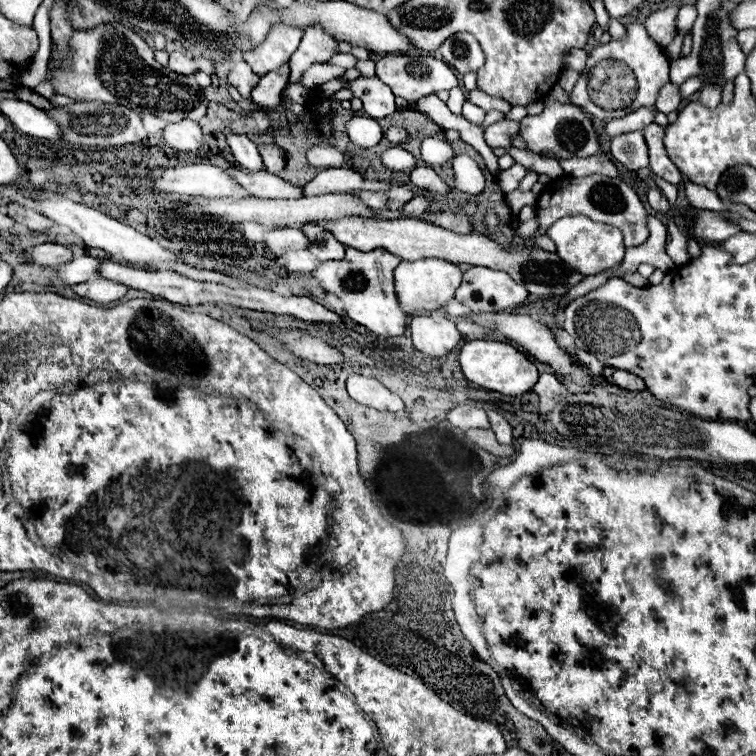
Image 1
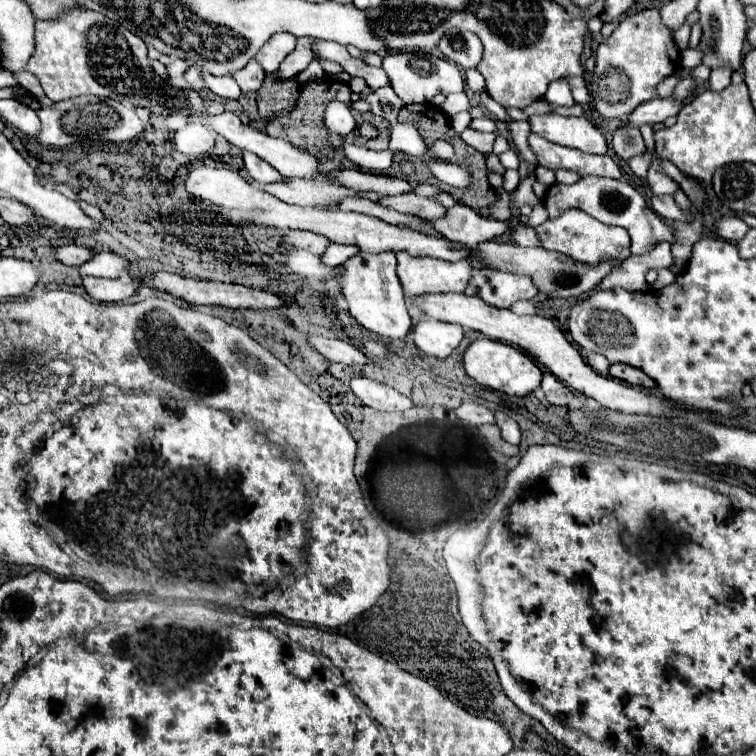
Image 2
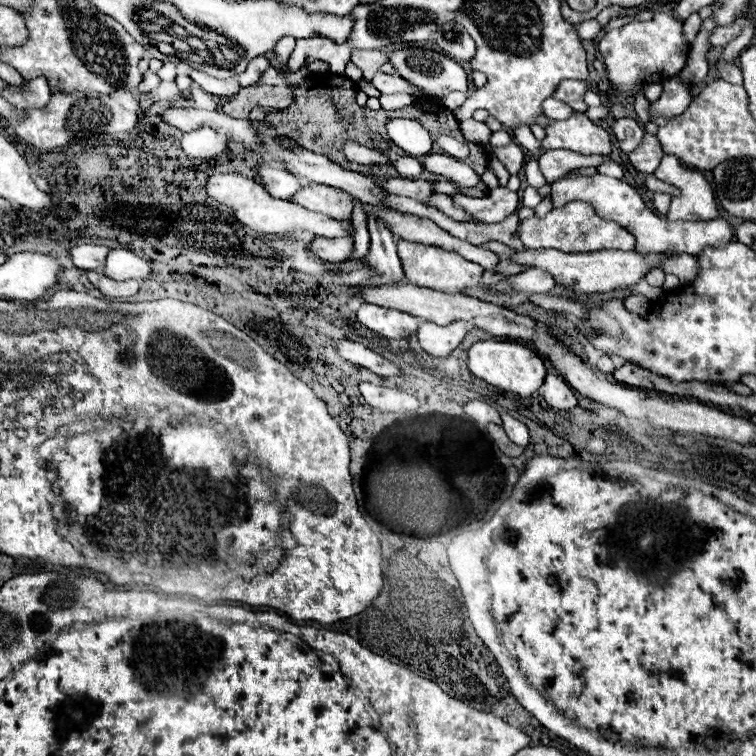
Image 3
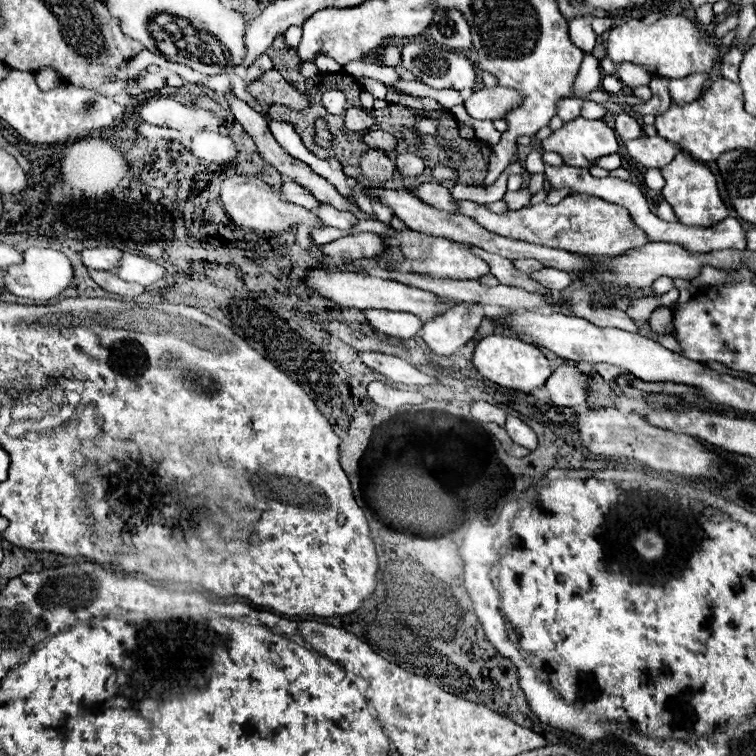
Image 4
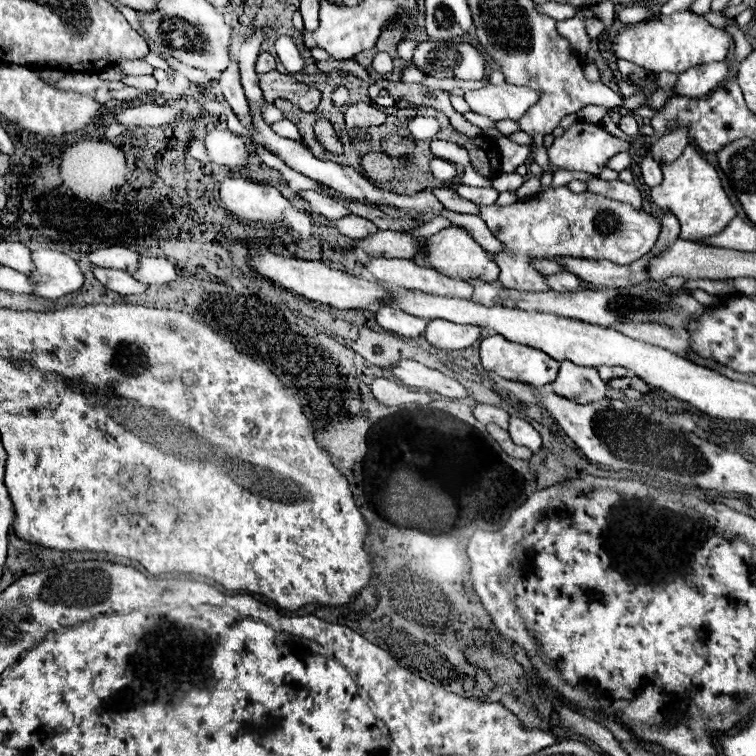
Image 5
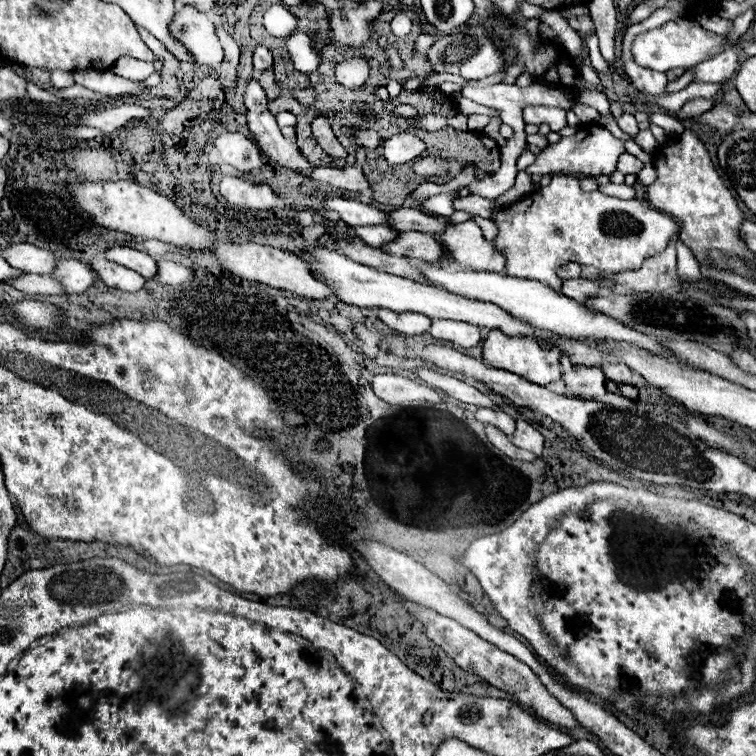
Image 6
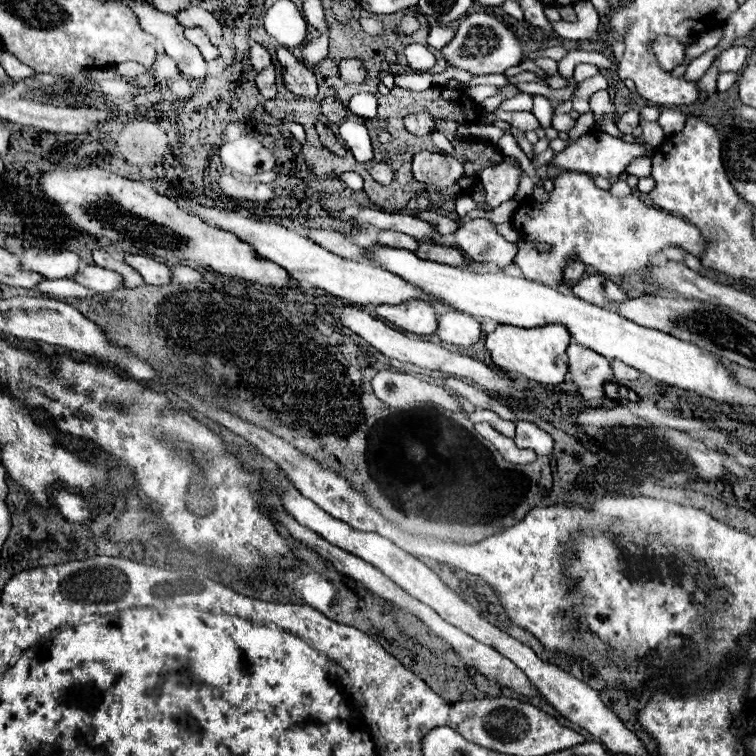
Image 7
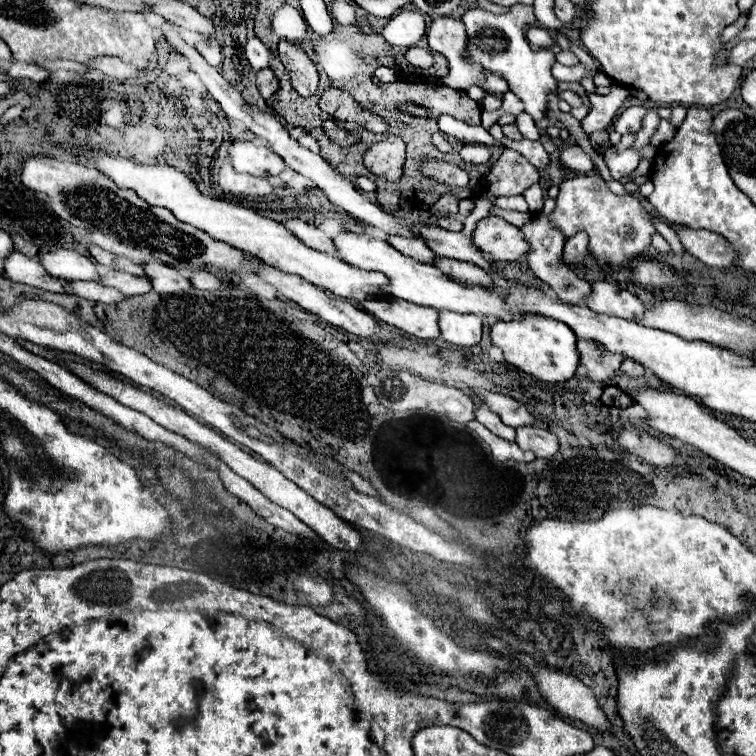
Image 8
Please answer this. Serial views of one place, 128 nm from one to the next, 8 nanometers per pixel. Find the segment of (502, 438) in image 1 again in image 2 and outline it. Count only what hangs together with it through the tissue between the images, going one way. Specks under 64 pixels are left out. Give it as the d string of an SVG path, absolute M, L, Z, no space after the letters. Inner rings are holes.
M496 412L496 424L500 426L502 430L502 438L514 446L520 444L520 426L510 418L506 416L504 412Z

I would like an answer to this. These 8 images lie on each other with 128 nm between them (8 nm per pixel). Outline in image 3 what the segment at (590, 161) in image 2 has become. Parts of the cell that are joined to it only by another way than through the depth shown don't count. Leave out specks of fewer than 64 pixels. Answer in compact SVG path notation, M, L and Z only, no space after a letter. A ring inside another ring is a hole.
M516 128L516 130L514 130L514 138L516 138L516 142L518 142L522 148L526 148L526 150L530 150L530 152L544 152L542 146L540 146L540 140L534 138L534 134L530 132L530 128ZM606 162L606 164L598 166L598 172L602 172L602 174L618 179L622 179L624 177L623 169L621 166L618 166L616 162Z

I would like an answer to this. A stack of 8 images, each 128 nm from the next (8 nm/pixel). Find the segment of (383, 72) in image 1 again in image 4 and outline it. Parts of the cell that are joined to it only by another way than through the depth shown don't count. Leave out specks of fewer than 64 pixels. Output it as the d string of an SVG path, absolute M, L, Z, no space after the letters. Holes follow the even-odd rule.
M428 42L406 44L402 48L402 66L438 90L464 90L476 84L476 68L462 52L442 50Z

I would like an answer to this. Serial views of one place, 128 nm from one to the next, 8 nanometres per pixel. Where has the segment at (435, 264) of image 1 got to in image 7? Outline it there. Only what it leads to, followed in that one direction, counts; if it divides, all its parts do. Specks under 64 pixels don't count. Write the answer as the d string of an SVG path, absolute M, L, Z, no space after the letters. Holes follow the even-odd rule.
M484 218L468 220L454 232L454 244L460 252L474 262L486 262L498 268L506 268L518 254L516 244L504 240L498 234L496 224Z

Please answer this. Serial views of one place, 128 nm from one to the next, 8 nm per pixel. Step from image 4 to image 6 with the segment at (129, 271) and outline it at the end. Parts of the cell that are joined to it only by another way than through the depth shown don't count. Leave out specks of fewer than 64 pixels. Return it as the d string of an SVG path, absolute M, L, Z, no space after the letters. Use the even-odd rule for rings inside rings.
M162 260L162 262L158 262L158 276L154 280L162 282L162 284L182 284L190 276L192 276L190 268L186 268L182 264L176 264L176 262Z

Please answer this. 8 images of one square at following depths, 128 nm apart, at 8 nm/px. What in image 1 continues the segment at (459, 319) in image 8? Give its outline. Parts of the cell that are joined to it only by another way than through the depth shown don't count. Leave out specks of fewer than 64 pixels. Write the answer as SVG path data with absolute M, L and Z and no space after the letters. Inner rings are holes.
M416 316L410 324L414 348L430 356L446 356L460 342L456 324L440 316Z

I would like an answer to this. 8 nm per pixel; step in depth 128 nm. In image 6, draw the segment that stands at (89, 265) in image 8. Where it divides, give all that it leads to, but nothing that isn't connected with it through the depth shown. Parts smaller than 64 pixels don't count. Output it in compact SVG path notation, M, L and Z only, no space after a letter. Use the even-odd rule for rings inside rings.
M14 244L2 252L12 268L18 268L26 274L52 274L58 264L58 256L50 250L38 248L34 244Z

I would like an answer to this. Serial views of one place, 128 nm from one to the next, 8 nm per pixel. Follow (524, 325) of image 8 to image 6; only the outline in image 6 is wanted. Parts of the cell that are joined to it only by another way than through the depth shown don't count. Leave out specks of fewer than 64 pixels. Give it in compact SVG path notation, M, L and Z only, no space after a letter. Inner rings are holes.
M490 330L484 340L484 358L494 368L502 368L506 372L514 372L534 384L550 384L562 378L560 368L560 348L546 348L544 342L536 336L506 336L502 330Z

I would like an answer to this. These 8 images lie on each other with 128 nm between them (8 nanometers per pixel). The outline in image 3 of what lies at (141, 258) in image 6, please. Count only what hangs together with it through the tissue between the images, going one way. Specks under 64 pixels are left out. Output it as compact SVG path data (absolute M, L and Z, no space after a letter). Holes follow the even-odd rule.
M82 244L70 250L72 262L80 270L100 270L102 264L106 262L110 248L106 246L96 246L96 244Z

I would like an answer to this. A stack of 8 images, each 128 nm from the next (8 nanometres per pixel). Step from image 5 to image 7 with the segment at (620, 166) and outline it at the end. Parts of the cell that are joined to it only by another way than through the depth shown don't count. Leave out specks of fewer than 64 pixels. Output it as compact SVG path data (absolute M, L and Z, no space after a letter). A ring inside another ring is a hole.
M638 158L638 160L634 160L634 162L626 168L626 172L632 174L632 176L638 176L638 178L650 176L650 158Z

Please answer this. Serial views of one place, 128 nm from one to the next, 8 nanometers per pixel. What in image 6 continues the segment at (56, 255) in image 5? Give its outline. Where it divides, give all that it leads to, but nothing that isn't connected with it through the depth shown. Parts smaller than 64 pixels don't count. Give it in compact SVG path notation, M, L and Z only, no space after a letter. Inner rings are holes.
M62 258L52 278L58 280L68 294L78 294L78 292L86 292L96 282L98 274L78 260Z

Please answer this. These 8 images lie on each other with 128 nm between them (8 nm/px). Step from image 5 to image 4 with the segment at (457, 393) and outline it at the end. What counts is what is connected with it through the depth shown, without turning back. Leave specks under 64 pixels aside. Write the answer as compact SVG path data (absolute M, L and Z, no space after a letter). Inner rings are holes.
M358 352L362 362L370 366L372 370L384 374L386 378L402 384L418 384L418 386L428 386L428 384L440 384L436 376L424 374L412 364L404 362L402 358L388 356L388 354L378 354L378 352Z

